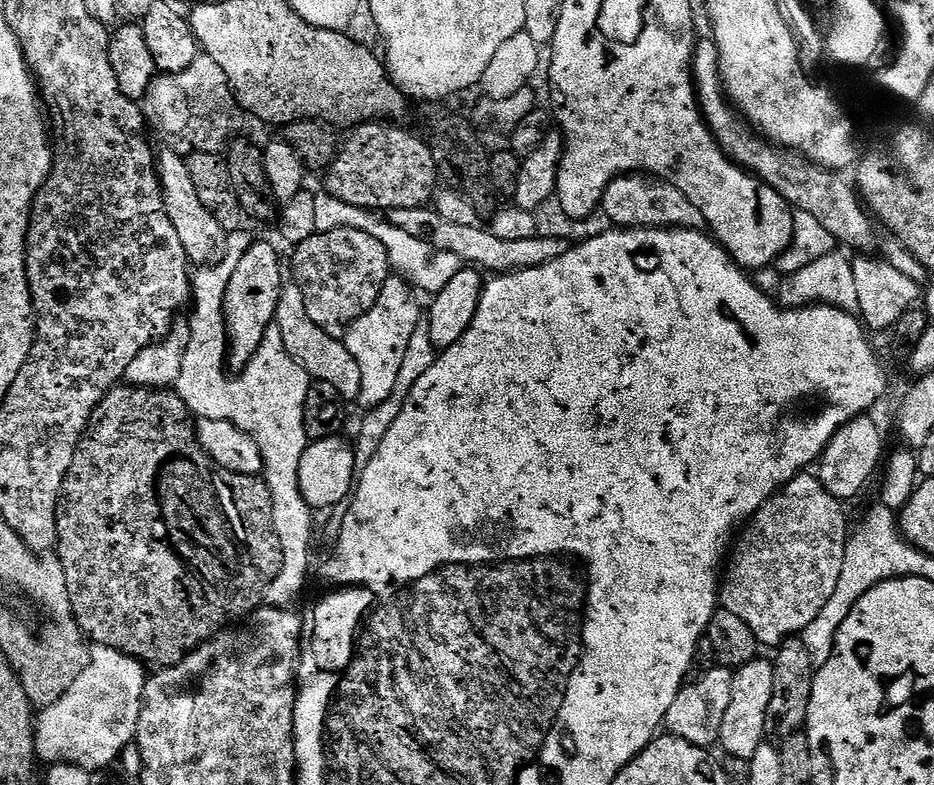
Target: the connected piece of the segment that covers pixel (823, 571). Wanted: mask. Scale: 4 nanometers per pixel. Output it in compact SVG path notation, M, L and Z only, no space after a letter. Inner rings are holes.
M801 474L772 495L739 533L722 576L719 603L723 611L742 618L742 622L754 630L761 645L765 640L777 640L781 645L789 638L799 637L810 622L822 614L822 606L834 598L838 578L842 578L842 564L850 535L844 508L845 505L826 490L819 475Z

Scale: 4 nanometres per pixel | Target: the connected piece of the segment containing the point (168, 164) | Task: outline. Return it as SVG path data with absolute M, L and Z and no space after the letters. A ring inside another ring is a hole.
M165 150L161 156L159 153L158 175L160 186L164 190L164 206L168 209L168 217L174 222L174 230L178 230L178 238L182 238L182 246L189 261L196 266L212 264L221 251L226 233L211 210L207 209L198 198L187 159L181 153L171 150Z

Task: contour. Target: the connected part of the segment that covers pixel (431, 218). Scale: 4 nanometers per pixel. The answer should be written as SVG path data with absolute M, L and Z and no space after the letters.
M432 206L394 209L387 213L386 220L399 230L412 234L414 238L431 243L438 250L451 252L458 257L461 265L471 266L488 274L517 272L534 266L542 266L546 262L554 262L554 258L566 254L570 247L569 241L559 240L556 236L545 236L545 234L510 242L509 239L496 237L491 230L484 226L458 226L455 222L449 222L448 219L442 218L442 214L436 212L435 207Z

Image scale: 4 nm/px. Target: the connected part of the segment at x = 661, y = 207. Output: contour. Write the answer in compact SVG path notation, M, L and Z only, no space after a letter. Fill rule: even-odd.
M642 172L614 178L614 182L606 186L600 208L609 220L607 223L617 228L679 226L700 230L705 227L702 210L698 210L698 206L694 206L694 202L690 202L690 198L686 198L678 186L674 186L665 177Z

